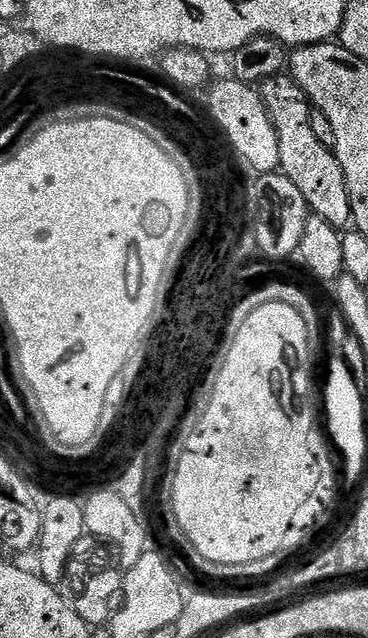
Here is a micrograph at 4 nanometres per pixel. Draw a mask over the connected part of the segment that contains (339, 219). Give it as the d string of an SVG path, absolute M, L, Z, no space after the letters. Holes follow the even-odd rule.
M290 75L271 77L258 86L267 108L269 119L277 131L277 147L281 147L279 169L305 195L308 210L314 216L325 219L333 228L343 231L352 224L349 191L345 187L345 171L335 158L335 150L325 147L313 132L311 101ZM347 225L347 226L346 226Z

